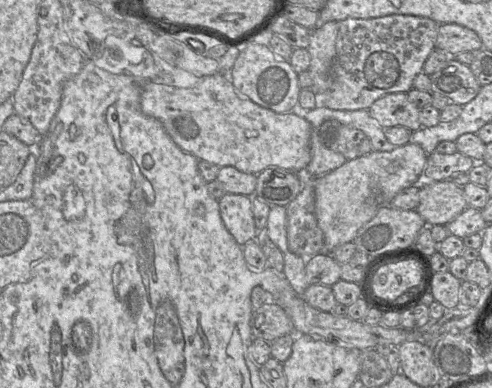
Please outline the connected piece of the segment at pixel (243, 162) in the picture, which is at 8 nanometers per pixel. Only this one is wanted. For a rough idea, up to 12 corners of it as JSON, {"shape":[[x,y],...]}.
{"shape":[[229,73],[146,83],[141,110],[219,168],[305,174],[311,124]]}

